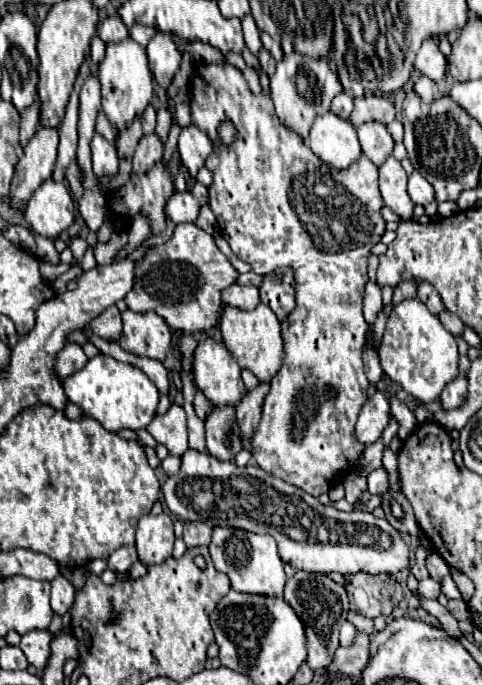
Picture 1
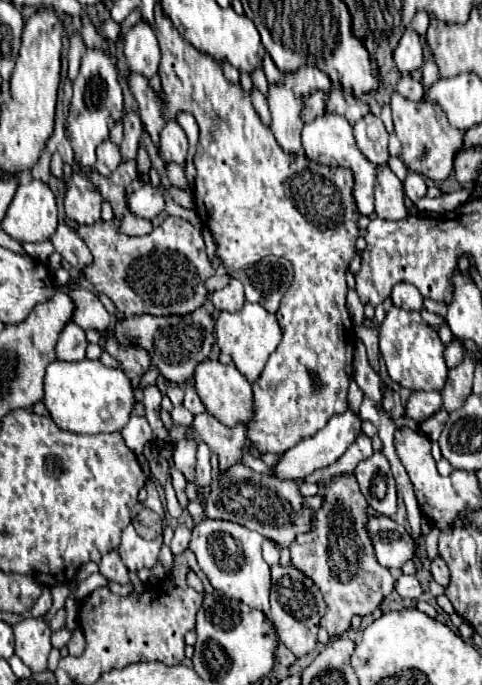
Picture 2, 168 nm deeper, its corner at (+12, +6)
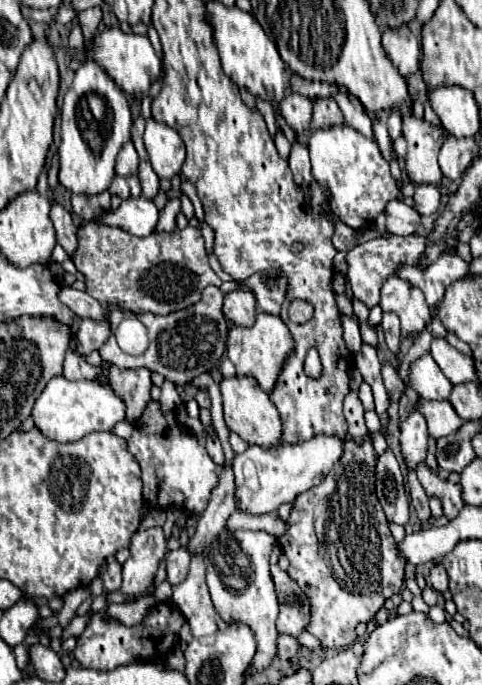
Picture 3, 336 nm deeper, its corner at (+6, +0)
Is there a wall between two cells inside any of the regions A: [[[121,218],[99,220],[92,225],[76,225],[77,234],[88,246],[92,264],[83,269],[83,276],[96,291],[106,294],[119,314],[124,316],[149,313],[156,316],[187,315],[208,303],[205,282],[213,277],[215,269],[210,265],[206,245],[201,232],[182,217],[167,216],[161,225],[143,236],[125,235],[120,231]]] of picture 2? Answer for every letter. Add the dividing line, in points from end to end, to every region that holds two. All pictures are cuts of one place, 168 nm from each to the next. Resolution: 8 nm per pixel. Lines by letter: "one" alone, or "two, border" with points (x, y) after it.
A: one

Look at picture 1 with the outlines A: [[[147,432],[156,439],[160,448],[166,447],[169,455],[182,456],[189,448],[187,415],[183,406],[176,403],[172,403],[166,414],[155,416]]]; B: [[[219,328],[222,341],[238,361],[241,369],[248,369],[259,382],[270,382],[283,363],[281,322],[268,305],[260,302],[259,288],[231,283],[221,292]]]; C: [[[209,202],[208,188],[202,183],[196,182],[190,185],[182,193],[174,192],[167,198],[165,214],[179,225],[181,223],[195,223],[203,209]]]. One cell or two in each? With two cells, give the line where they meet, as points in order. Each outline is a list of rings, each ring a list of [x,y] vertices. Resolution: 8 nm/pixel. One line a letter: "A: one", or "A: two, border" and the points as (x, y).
A: one
B: two, border (260, 302), (250, 310), (244, 310), (231, 304), (222, 304)
C: one

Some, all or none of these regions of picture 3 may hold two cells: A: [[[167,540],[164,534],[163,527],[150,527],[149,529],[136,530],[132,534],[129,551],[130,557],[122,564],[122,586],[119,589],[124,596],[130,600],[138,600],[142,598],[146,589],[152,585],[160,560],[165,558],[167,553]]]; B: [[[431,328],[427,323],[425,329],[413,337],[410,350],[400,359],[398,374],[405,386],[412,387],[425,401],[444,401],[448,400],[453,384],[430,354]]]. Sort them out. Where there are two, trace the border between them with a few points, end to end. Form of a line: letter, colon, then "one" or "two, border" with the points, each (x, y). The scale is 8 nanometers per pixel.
A: one
B: two, border (429, 352), (422, 353), (410, 365), (408, 373), (409, 385)

